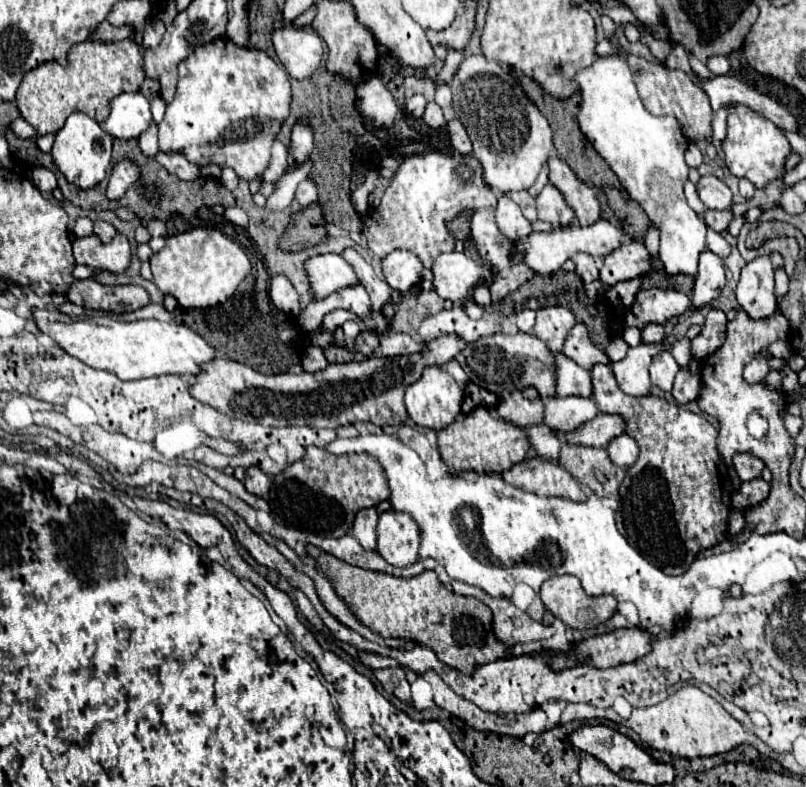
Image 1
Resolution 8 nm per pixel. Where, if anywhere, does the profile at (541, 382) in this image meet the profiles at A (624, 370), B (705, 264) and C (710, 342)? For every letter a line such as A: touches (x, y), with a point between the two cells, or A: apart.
A: apart
B: apart
C: apart

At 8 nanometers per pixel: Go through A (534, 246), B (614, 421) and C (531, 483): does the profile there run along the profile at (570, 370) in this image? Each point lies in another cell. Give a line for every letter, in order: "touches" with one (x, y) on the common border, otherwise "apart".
A: apart
B: apart
C: apart

